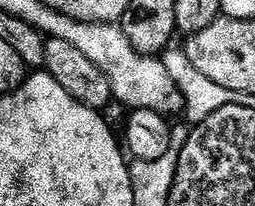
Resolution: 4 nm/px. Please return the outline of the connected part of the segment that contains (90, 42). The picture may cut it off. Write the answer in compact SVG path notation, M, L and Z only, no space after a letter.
M80 24L69 38L75 47L81 49L101 69L112 85L112 96L117 103L119 101L129 105L130 110L149 109L164 115L171 115L178 107L178 111L180 110L180 90L167 73L162 60L156 56L143 55L133 49L120 24Z

